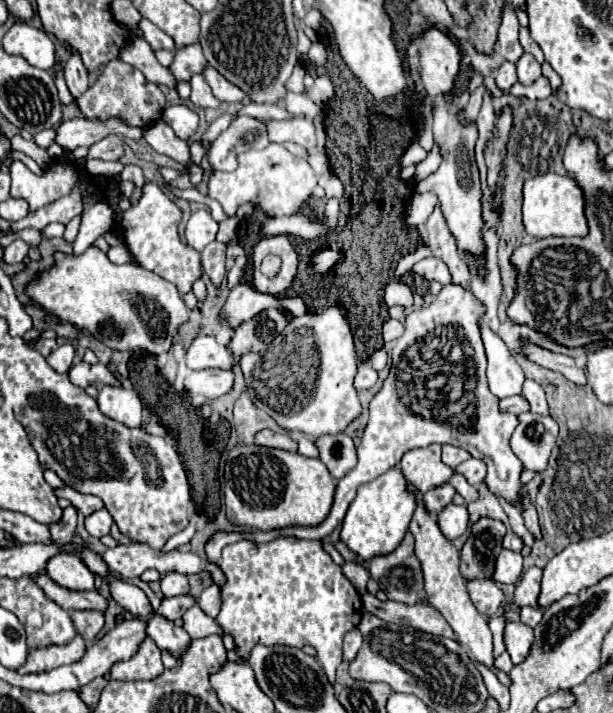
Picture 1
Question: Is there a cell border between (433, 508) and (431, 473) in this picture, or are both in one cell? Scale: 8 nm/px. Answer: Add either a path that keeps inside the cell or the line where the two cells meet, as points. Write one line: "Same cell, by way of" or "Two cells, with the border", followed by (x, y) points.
Two cells, with the border (422, 495), (424, 495), (428, 490), (430, 490), (430, 488), (435, 488), (436, 486), (449, 482)

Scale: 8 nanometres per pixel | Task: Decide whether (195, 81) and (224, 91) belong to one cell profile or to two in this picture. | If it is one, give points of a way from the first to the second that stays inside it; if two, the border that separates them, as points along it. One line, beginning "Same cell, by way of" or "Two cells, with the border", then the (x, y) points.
Two cells, with the border (201, 74), (204, 77), (206, 84), (208, 84), (208, 86), (211, 88), (212, 94), (214, 94), (214, 96), (218, 100), (220, 100), (221, 103)

